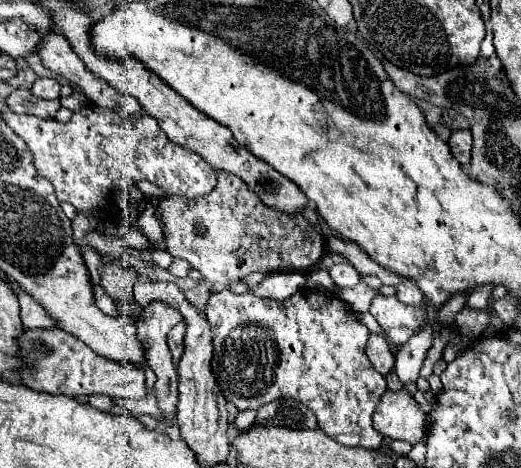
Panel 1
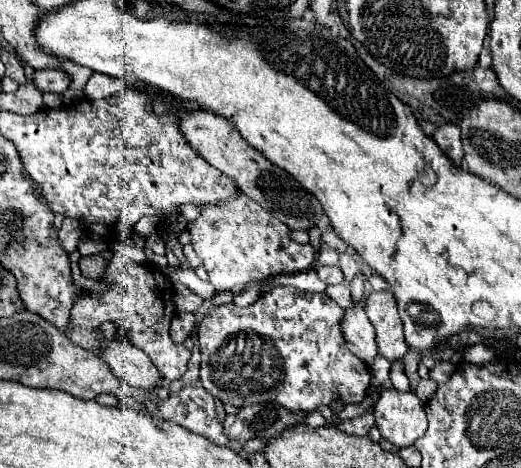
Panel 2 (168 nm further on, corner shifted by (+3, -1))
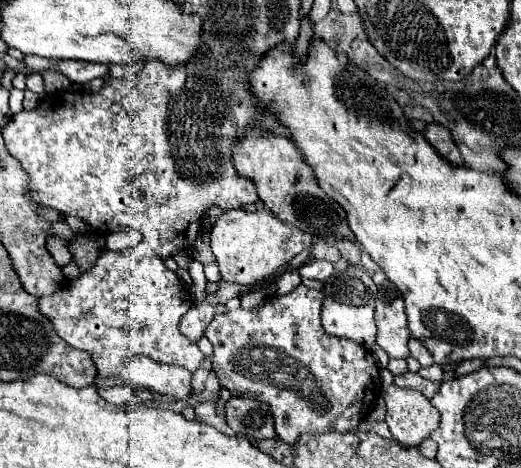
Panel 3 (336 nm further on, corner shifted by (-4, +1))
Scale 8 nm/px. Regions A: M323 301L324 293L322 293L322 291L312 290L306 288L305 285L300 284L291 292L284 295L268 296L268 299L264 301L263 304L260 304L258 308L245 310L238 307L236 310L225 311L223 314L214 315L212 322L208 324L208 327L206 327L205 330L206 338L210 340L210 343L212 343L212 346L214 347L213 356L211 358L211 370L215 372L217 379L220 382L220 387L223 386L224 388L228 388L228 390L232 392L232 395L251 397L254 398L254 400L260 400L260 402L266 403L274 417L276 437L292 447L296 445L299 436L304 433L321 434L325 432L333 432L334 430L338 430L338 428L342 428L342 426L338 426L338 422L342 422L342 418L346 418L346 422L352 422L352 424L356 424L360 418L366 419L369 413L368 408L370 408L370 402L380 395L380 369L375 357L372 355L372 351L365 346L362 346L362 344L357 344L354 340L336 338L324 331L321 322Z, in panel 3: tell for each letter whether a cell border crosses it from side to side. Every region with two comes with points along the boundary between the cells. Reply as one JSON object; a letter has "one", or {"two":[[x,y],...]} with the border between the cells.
{"A":"one"}

